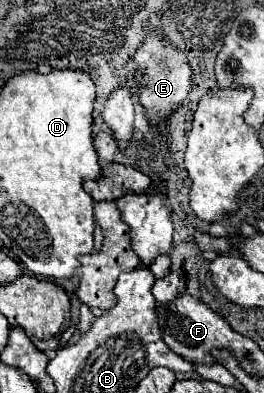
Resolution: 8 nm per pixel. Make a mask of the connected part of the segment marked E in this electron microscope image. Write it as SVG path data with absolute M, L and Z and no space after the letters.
M151 33L143 41L143 45L137 51L137 55L133 57L133 61L137 63L137 67L141 67L145 71L145 75L139 79L139 83L141 83L139 103L147 109L149 115L153 115L153 119L167 117L169 111L175 111L179 107L179 103L191 91L191 75L193 73L187 65L185 55L179 53L175 47L171 47L167 41L163 41L157 33Z

